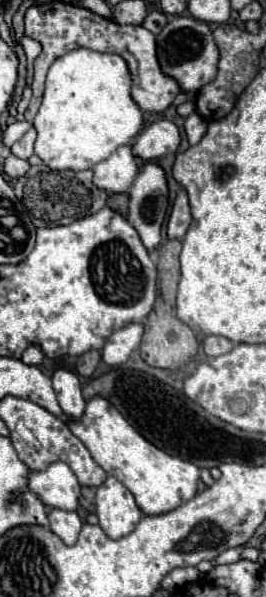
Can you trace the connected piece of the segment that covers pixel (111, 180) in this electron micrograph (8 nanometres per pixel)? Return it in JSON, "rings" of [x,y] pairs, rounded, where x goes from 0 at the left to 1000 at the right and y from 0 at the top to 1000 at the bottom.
{"rings":[[[451,245],[414,265],[353,278],[353,312],[391,322],[481,322],[519,291],[489,245]]]}

